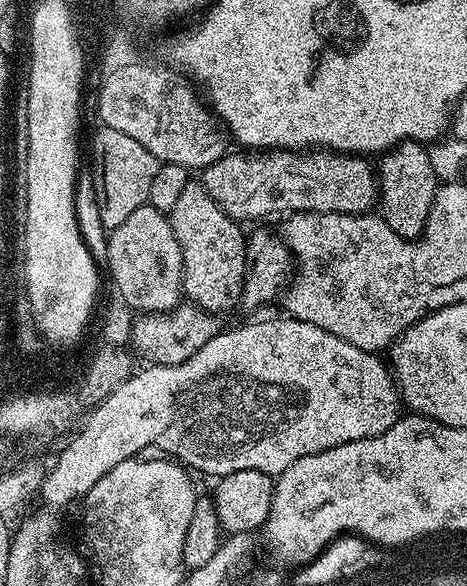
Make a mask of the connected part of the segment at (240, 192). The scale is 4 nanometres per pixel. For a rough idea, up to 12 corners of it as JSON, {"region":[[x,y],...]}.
{"region":[[323,148],[228,152],[202,171],[214,204],[367,214],[369,159]]}

